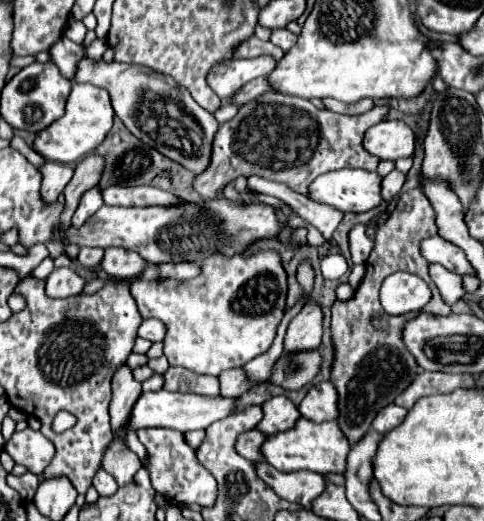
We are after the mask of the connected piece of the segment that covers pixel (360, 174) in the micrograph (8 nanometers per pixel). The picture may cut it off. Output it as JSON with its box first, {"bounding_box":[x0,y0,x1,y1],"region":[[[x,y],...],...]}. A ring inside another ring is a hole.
{"bounding_box":[309,168,383,212],"region":[[[343,168],[317,176],[309,186],[309,198],[343,212],[367,212],[383,202],[381,176],[361,168]]]}

